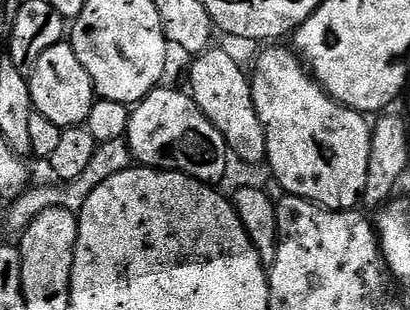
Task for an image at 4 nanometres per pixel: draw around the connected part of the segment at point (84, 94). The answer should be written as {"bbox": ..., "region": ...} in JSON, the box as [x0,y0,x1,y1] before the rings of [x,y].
{"bbox":[27,41,95,129],"region":[[[62,41],[51,45],[51,49],[46,49],[43,57],[35,61],[27,78],[36,114],[47,117],[47,121],[55,121],[55,125],[62,129],[80,127],[87,123],[95,102],[95,92],[91,73],[87,73],[87,69],[83,69],[83,64],[79,62],[79,57],[75,57],[72,42]]]}

